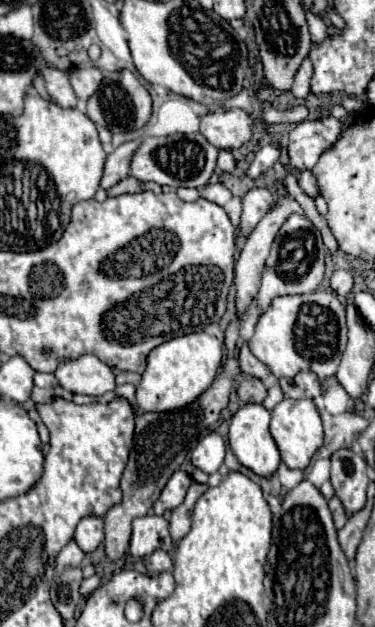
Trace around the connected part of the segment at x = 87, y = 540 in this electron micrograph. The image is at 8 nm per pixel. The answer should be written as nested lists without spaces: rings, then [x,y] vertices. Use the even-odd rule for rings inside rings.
[[[86,516],[78,522],[74,540],[78,546],[88,554],[98,548],[98,544],[104,540],[104,520],[100,516]]]

